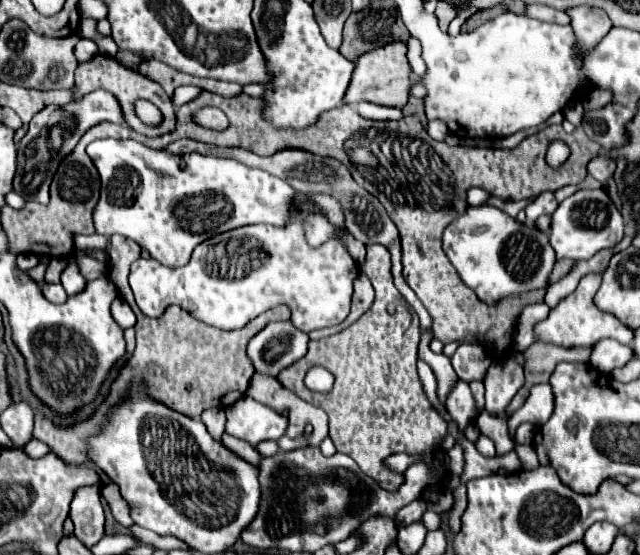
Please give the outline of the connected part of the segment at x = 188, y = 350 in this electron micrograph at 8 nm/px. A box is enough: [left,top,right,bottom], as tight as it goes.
[102,240,288,417]

